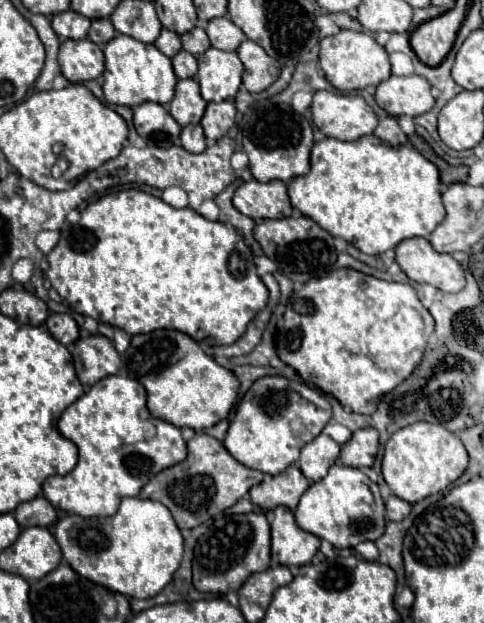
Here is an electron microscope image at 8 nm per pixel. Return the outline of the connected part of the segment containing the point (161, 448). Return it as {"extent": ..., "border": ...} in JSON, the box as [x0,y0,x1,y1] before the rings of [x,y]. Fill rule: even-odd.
{"extent":[43,374,187,518],"border":[[[115,374],[93,384],[89,392],[63,412],[59,432],[77,444],[79,462],[65,478],[47,478],[43,482],[43,496],[57,510],[83,518],[113,516],[123,498],[137,496],[155,474],[187,458],[181,430],[153,418],[147,410],[145,386],[127,376]]]}

